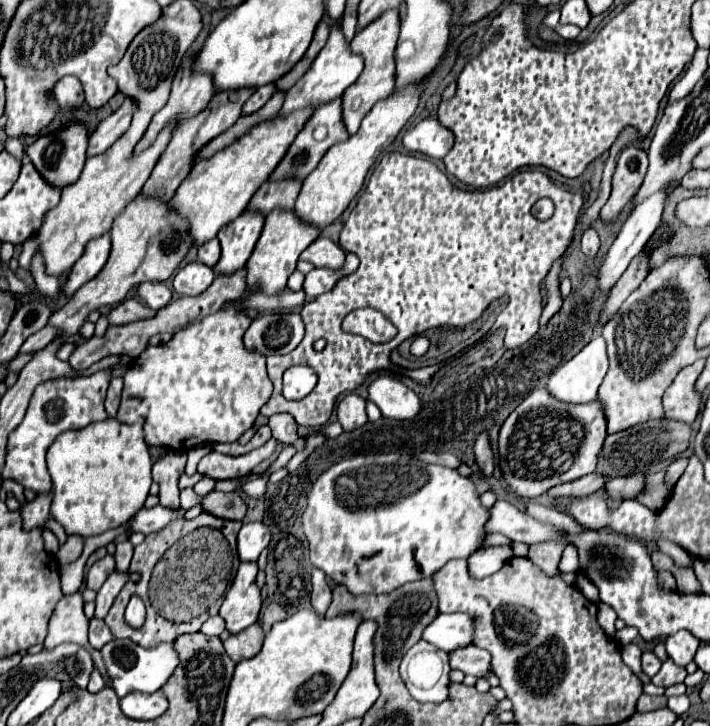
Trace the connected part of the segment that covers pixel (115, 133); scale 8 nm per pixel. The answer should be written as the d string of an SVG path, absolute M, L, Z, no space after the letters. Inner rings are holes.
M127 96L125 102L121 104L119 110L115 110L107 120L103 120L97 130L91 134L91 144L87 148L87 156L95 156L95 154L101 154L105 152L131 124L131 118L133 118L133 112L139 108L137 100Z

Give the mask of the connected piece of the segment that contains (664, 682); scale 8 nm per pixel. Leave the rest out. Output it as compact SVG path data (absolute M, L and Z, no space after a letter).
M667 658L661 666L661 670L651 678L655 686L671 686L671 684L677 684L677 682L683 682L687 678L687 670L683 666L677 666L671 658Z

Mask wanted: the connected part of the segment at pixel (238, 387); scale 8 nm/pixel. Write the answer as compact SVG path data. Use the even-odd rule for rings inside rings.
M229 306L211 316L205 316L197 324L175 332L167 344L149 346L125 374L123 400L117 418L131 424L143 416L145 440L149 446L189 450L197 444L235 442L245 430L253 426L261 406L267 402L273 391L273 384L267 374L266 356L258 352L247 352L243 348L243 334L247 328L249 316L245 316L241 308Z

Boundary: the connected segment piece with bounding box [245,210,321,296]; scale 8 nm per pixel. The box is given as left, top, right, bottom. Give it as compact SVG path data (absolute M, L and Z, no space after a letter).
M293 210L289 212L271 212L271 216L265 218L263 232L257 240L257 246L245 266L247 270L247 286L259 288L261 294L279 294L287 286L287 278L293 274L295 264L299 260L299 254L319 236L319 230L309 228L301 220L293 216Z

